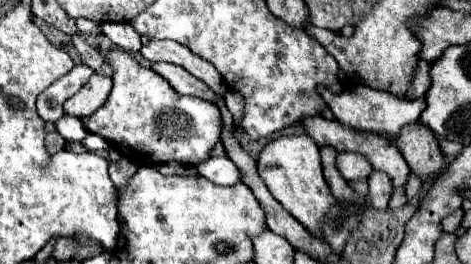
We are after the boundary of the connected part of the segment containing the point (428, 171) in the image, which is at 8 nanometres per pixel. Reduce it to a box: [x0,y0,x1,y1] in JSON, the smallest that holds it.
[392,122,444,180]

